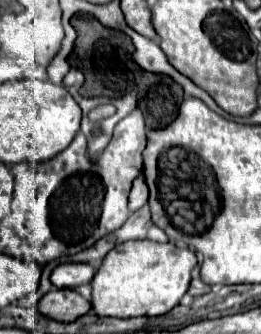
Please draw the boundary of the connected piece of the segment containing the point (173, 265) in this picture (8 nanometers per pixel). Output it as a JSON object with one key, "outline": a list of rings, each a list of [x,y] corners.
{"outline":[[[128,240],[116,244],[96,270],[92,288],[92,310],[98,316],[160,316],[172,310],[190,284],[190,272],[196,264],[194,252],[178,248],[172,242],[160,244],[152,240]]]}

